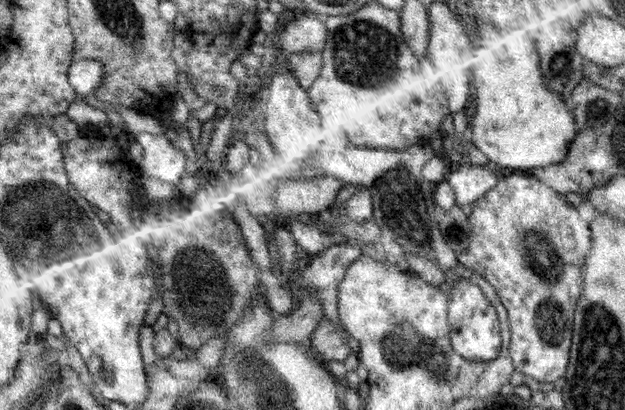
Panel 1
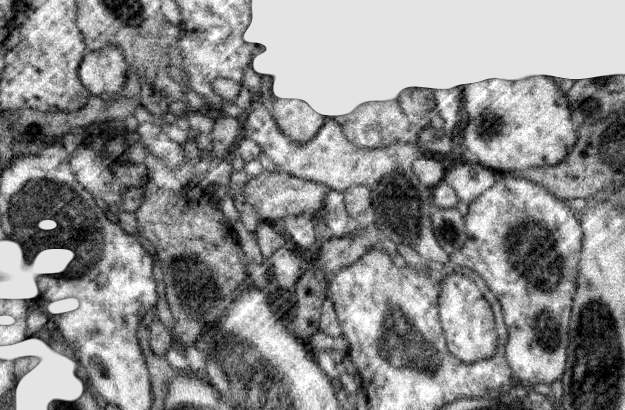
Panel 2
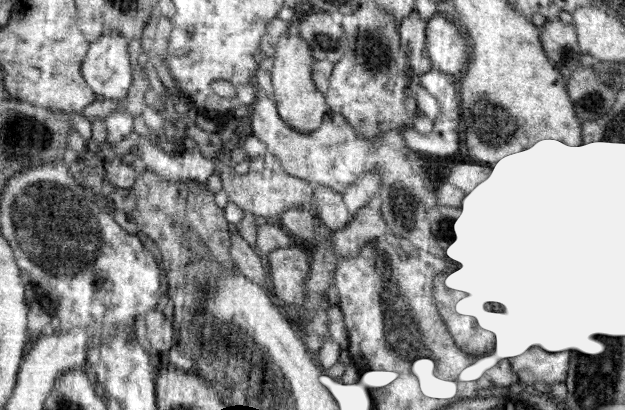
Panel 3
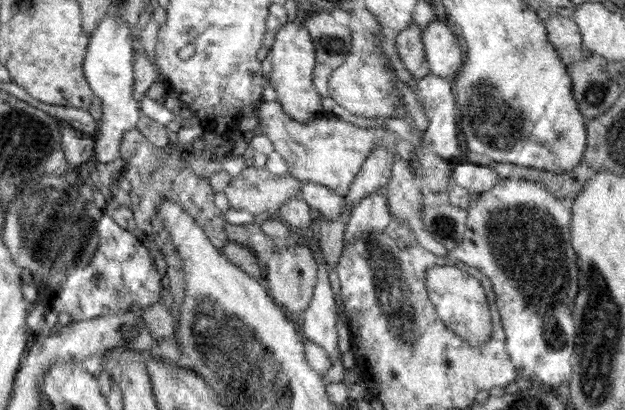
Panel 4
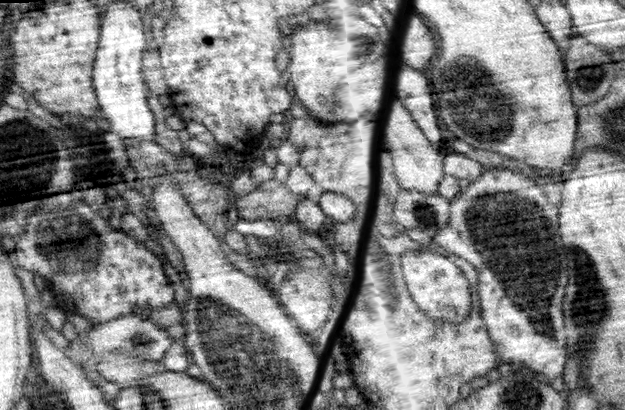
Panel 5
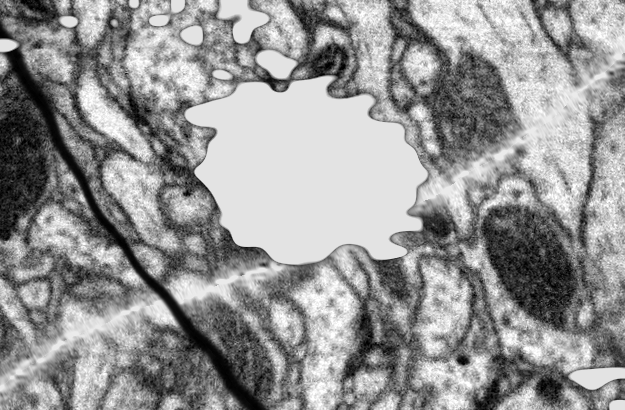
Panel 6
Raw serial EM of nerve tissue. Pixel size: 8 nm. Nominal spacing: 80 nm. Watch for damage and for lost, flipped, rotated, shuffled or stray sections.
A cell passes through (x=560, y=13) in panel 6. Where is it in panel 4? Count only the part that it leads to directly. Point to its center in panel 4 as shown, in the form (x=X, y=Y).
(x=563, y=33)

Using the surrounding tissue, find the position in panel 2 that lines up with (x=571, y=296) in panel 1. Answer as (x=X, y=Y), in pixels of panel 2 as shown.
(x=565, y=299)

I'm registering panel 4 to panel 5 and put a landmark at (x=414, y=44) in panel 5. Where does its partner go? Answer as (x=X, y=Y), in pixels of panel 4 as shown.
(x=440, y=57)

